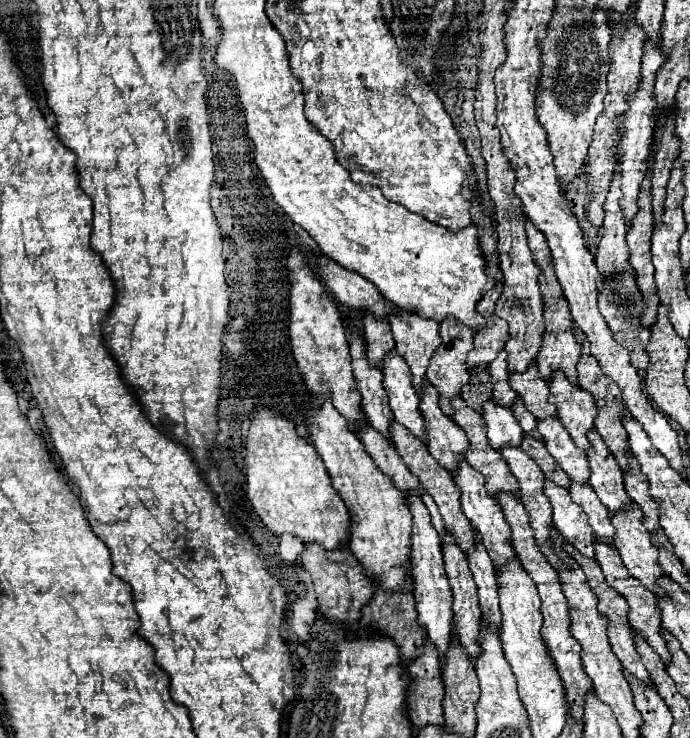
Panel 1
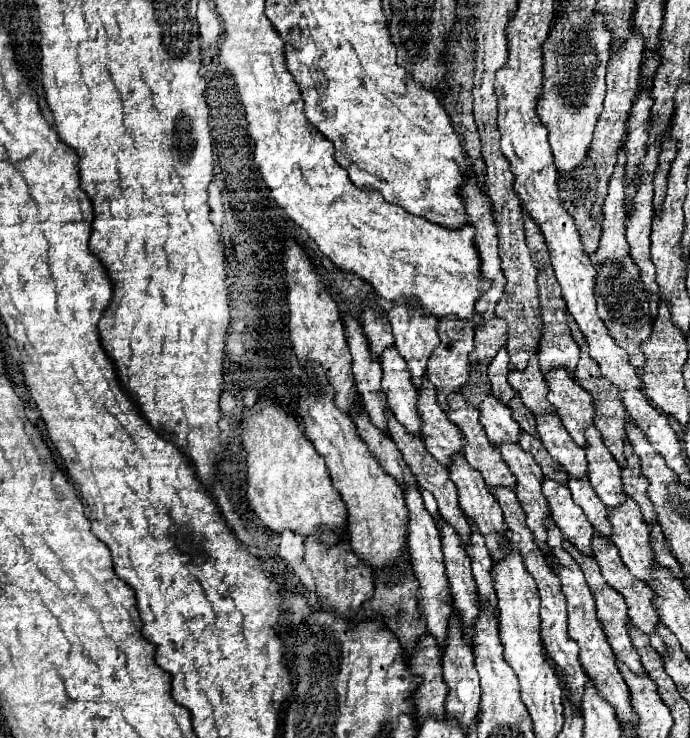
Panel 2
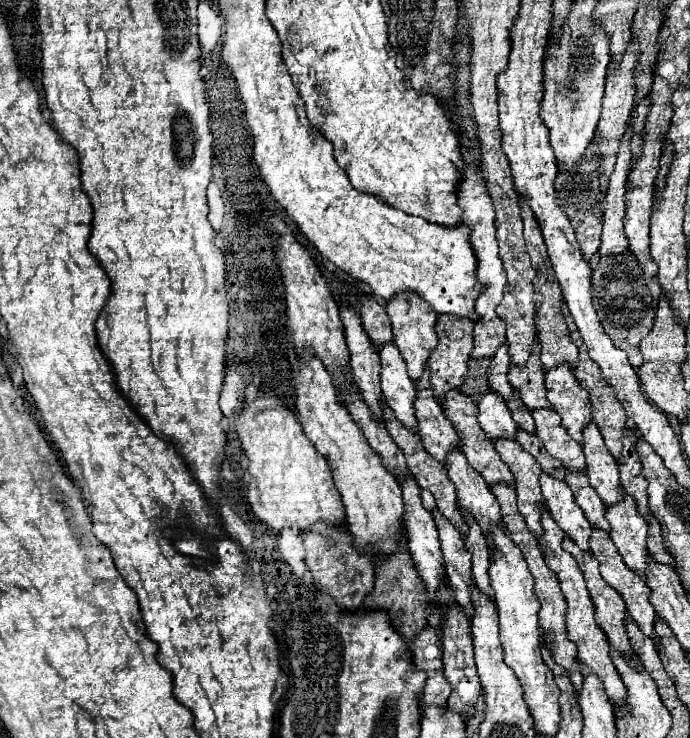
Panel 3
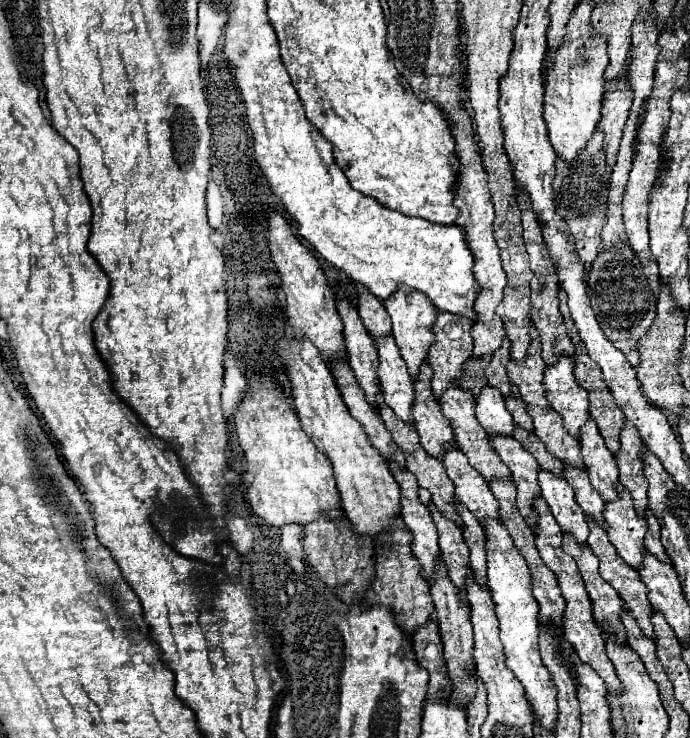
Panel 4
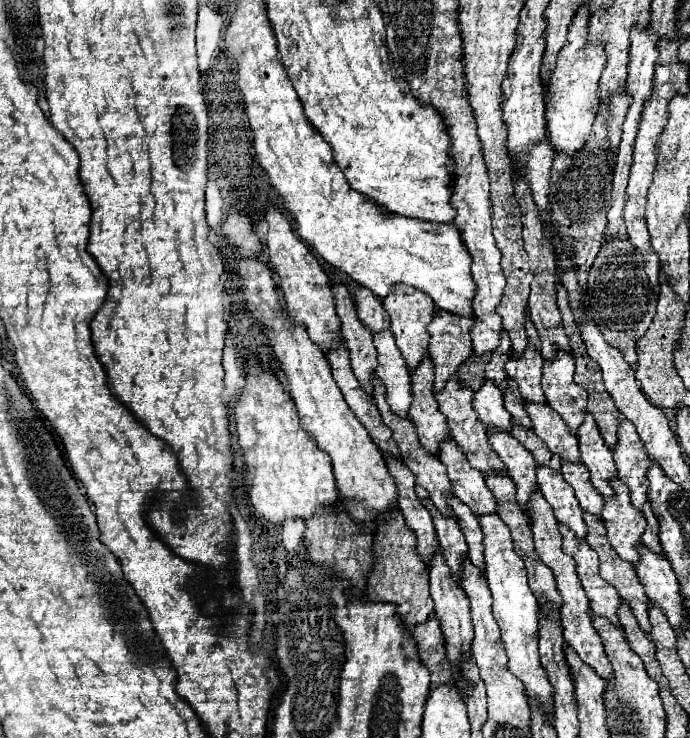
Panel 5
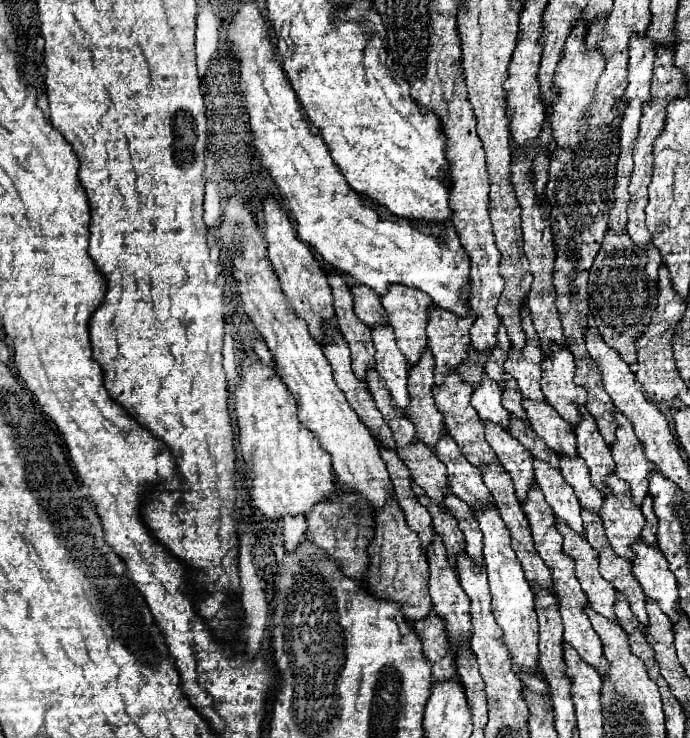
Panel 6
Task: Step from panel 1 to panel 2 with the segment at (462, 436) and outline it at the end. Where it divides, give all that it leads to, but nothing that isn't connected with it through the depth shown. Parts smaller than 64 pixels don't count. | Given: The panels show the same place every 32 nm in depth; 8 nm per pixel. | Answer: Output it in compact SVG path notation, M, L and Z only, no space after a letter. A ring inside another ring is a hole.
M424 376L424 384L422 384L422 388L420 388L418 414L422 416L422 436L424 436L426 450L428 450L442 466L450 468L450 466L452 466L452 456L454 456L454 454L462 454L466 438L464 438L464 434L460 432L460 428L456 428L456 424L452 424L452 422L448 420L448 416L440 410L436 388L432 388L432 384L426 380L426 376Z

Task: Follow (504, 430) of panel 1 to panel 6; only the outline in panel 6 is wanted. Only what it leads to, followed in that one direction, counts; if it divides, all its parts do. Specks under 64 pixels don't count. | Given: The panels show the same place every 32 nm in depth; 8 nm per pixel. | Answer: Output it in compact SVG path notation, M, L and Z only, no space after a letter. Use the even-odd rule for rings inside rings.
M482 376L482 384L472 394L472 406L476 408L482 422L494 422L508 430L510 414L502 406L502 390L498 384L492 384L486 376Z

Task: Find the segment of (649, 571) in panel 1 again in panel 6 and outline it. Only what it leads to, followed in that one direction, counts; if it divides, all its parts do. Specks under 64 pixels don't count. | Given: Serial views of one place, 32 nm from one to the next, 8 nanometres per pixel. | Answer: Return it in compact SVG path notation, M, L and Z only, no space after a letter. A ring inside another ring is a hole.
M610 474L606 478L606 484L610 486L612 494L604 498L604 506L598 514L604 522L604 530L614 552L620 554L624 560L634 562L636 552L630 544L640 538L640 532L646 524L644 514L638 506L632 504L628 484L624 484L624 480L620 480L616 474Z

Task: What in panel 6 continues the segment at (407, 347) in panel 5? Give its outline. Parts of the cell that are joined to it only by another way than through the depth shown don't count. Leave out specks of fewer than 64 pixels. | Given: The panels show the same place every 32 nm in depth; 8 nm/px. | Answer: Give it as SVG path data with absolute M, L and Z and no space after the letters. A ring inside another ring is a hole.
M396 284L396 288L390 288L388 296L382 298L382 306L388 312L398 348L406 356L408 364L414 366L428 346L426 324L434 306L432 300L428 300L428 296L416 288Z

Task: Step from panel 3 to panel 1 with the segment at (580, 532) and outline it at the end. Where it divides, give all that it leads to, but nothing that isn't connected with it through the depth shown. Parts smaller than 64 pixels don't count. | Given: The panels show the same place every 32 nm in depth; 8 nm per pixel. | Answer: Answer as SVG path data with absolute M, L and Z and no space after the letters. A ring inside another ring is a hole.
M546 482L544 494L548 496L548 500L554 508L554 526L562 534L562 538L568 544L572 544L578 552L582 552L582 556L596 558L592 528L586 522L584 510L572 502L568 490Z

